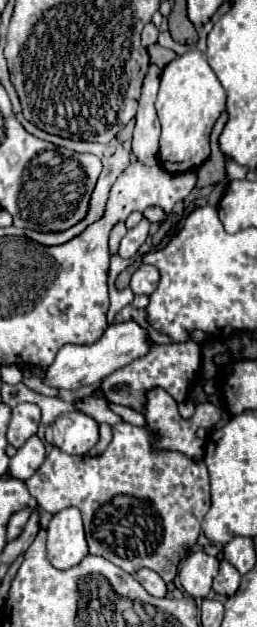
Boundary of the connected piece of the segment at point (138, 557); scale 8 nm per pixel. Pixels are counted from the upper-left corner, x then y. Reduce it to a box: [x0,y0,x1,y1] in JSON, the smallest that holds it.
[26,422,210,582]

